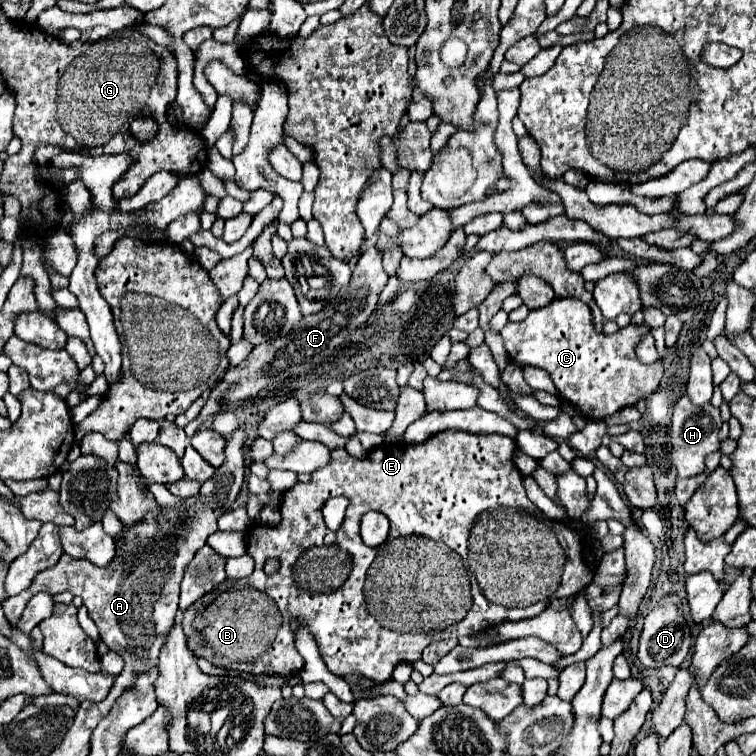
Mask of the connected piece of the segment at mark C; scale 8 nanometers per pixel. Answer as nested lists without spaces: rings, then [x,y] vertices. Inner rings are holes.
[[[556,298],[544,308],[530,310],[524,322],[508,322],[500,334],[514,362],[520,366],[544,368],[560,396],[584,412],[582,416],[588,420],[604,420],[626,406],[634,406],[640,398],[648,398],[658,390],[664,376],[662,360],[642,364],[636,356],[636,346],[650,334],[648,324],[630,324],[606,336],[594,330],[590,308],[576,298]]]

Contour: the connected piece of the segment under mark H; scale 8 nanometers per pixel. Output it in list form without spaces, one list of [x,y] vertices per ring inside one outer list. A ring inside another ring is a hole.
[[[682,396],[676,406],[674,406],[674,416],[672,416],[672,462],[678,470],[680,478],[690,478],[698,476],[706,470],[704,458],[710,452],[716,452],[720,448],[718,440],[718,430],[722,426],[720,418],[720,408],[706,404],[706,406],[696,406],[690,402],[688,396]]]

